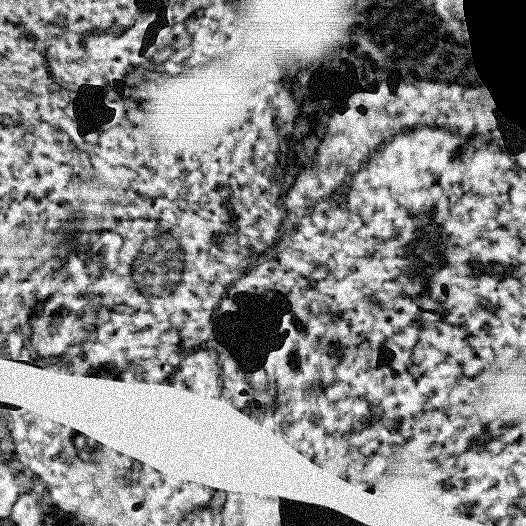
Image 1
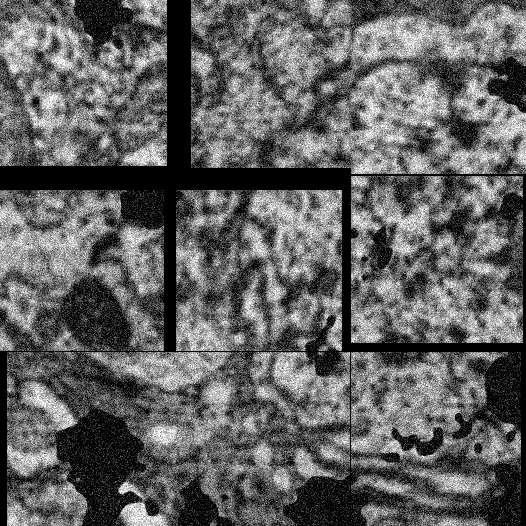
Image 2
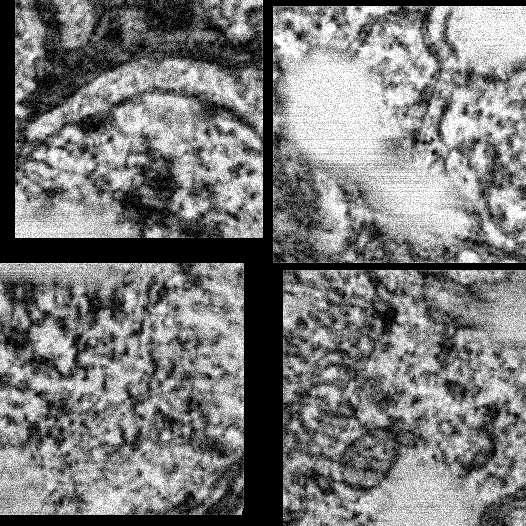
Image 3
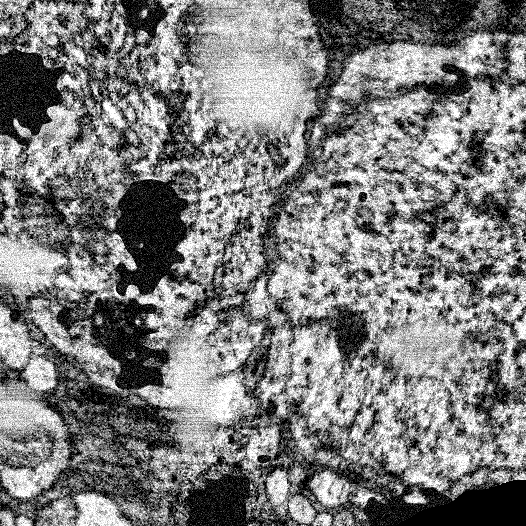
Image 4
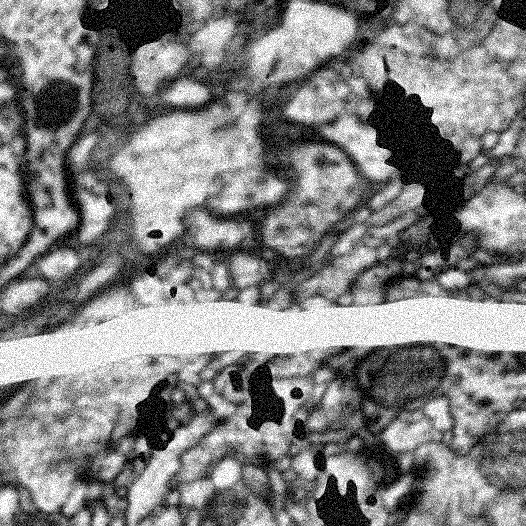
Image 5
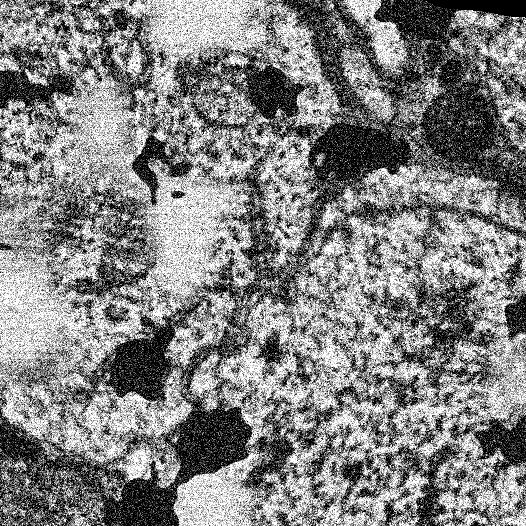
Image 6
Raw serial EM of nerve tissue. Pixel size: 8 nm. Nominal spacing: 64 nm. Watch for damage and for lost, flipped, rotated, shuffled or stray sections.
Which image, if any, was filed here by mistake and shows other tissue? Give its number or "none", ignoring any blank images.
5

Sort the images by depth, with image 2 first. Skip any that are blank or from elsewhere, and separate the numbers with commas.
2, 4, 6, 1, 3

